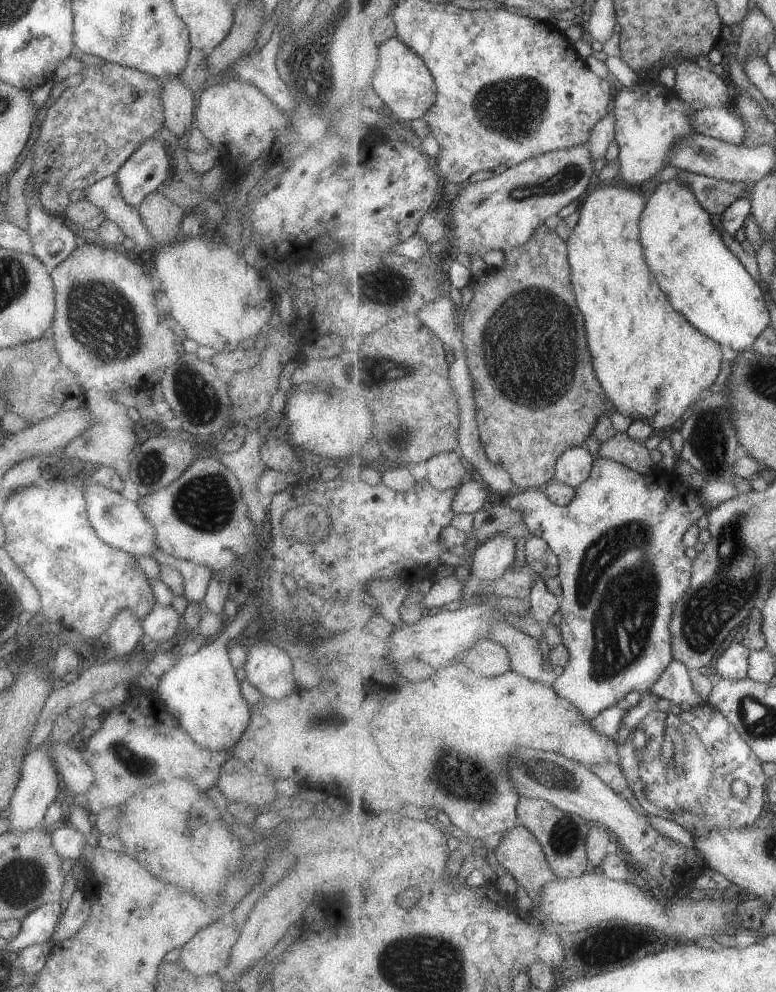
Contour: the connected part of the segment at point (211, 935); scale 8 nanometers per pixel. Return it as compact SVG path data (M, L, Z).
M229 918L201 928L182 947L180 962L192 972L202 976L224 971L230 962L230 950L238 940L241 930Z

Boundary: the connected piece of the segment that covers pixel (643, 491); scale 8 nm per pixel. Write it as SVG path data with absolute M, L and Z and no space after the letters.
M599 457L596 460L596 464L594 464L592 478L577 488L576 498L568 506L562 507L552 502L545 489L518 493L509 500L510 507L526 514L525 523L532 534L545 538L554 549L554 552L560 557L561 573L559 578L563 587L561 608L564 614L560 627L564 636L563 643L568 646L572 656L570 656L570 664L566 666L564 673L555 681L554 688L556 688L556 692L560 696L564 696L566 700L574 702L588 720L594 720L605 710L612 708L620 702L630 701L646 691L651 691L660 682L664 672L675 661L672 620L674 620L674 614L676 614L678 600L682 600L686 590L690 590L692 578L694 578L694 559L688 556L688 546L684 542L684 536L700 518L709 516L714 508L706 508L701 490L696 490L685 484L682 478L678 478L678 476L674 476L674 484L666 482L662 488L652 488L652 486L654 484L650 484L649 475L640 474L640 471L636 472L636 470L626 466L624 463Z

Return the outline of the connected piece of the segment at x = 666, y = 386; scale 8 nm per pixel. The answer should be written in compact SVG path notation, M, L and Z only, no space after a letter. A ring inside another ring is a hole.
M601 184L587 197L582 208L582 220L568 243L576 296L584 316L588 318L588 340L592 346L594 366L606 394L622 414L634 421L649 422L656 430L664 430L684 419L684 414L718 382L724 364L724 350L719 342L696 328L672 306L646 262L640 218L650 199L641 190Z

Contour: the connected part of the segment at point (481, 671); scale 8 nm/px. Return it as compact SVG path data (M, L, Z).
M488 639L482 640L463 660L476 674L485 677L497 677L508 673L513 662L505 644Z

